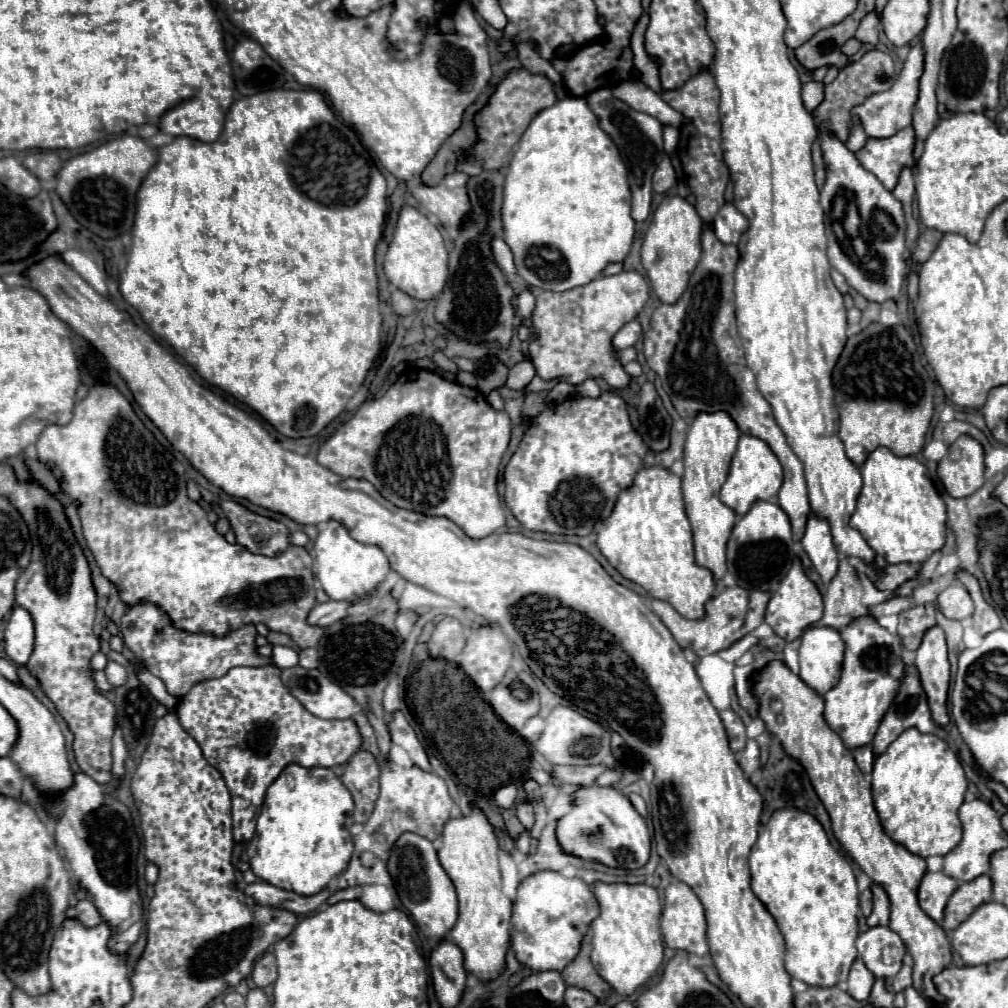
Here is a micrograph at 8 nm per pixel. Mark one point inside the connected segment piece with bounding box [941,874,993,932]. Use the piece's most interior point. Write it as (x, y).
(969, 895)

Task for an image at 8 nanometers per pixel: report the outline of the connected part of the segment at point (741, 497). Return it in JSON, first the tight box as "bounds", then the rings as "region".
{"bounds":[721,434,783,516],"region":[[[743,434],[739,438],[737,452],[731,460],[731,470],[729,470],[727,482],[721,488],[721,502],[725,506],[729,506],[737,516],[743,516],[749,512],[751,504],[755,504],[759,500],[773,500],[777,496],[781,484],[783,484],[783,470],[781,470],[777,456],[771,452],[771,448],[763,440]]]}

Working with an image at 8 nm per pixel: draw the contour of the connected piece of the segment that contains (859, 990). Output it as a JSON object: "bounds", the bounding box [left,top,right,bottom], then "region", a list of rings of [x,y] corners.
{"bounds":[847,960,875,1002],"region":[[[855,960],[853,966],[851,966],[851,972],[849,972],[849,978],[847,978],[847,992],[859,1000],[859,1002],[865,1002],[871,994],[871,988],[875,984],[875,976],[867,970],[867,966],[863,964],[863,960]]]}

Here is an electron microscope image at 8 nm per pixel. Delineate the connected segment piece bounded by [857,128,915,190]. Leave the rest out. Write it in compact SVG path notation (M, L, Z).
M913 128L897 132L891 140L867 140L865 148L857 152L865 170L873 172L887 190L893 190L903 166L913 164Z

